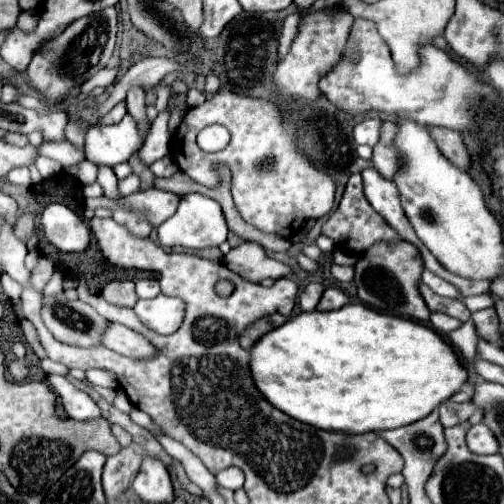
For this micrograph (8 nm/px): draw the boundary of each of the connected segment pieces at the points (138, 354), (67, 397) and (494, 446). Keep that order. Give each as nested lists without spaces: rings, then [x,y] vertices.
[[[112,323],[102,339],[102,345],[130,359],[152,359],[156,349],[144,337],[120,323]]]
[[[48,375],[46,381],[50,383],[52,391],[58,395],[58,399],[62,401],[66,413],[70,419],[76,421],[86,421],[86,419],[94,419],[100,417],[100,409],[98,405],[78,387],[74,387],[66,377],[60,375]]]
[[[484,423],[472,425],[472,429],[466,435],[466,443],[472,453],[480,453],[480,455],[492,455],[492,453],[500,451],[500,443],[498,443],[496,435],[492,431],[488,431],[488,427],[484,427]]]

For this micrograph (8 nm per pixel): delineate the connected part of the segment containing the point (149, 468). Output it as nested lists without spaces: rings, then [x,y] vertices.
[[[146,455],[132,483],[132,491],[146,503],[172,501],[174,489],[172,489],[168,467],[160,459]]]

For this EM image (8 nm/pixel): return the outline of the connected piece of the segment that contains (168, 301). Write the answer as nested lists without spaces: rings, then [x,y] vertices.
[[[158,295],[154,299],[140,299],[134,311],[146,327],[160,335],[178,331],[180,323],[184,321],[184,301],[180,297]]]

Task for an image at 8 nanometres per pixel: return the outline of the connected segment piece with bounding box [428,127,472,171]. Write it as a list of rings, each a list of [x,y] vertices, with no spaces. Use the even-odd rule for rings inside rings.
[[[428,127],[432,139],[436,141],[438,149],[442,151],[444,157],[448,157],[456,167],[470,171],[470,153],[468,147],[458,131],[452,129],[442,129],[442,127]]]

